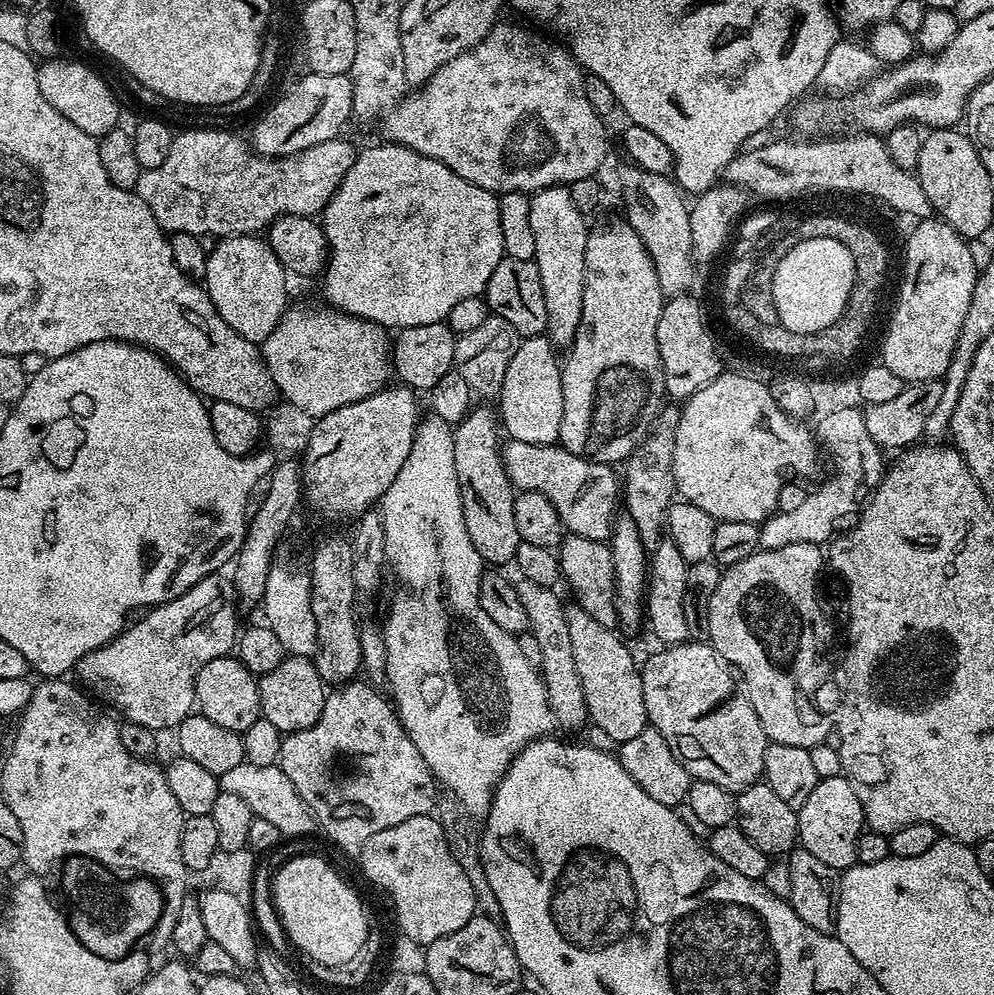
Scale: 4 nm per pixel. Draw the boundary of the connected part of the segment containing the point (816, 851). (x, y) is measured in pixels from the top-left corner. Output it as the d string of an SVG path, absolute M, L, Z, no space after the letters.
M841 774L816 783L810 798L802 802L796 817L800 831L799 847L810 850L814 858L837 870L847 870L857 863L856 847L860 833L865 831L866 821L856 785L847 776Z

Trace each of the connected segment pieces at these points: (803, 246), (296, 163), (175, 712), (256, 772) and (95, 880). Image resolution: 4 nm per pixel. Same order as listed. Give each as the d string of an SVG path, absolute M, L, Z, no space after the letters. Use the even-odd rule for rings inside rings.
M810 238L789 247L783 253L783 264L774 273L774 302L780 305L780 317L789 328L807 330L824 328L844 304L844 292L852 284L850 251L834 238Z
M192 128L173 135L170 154L166 154L162 166L143 169L134 191L150 206L165 233L185 232L201 238L247 236L267 229L283 216L319 217L357 155L357 149L352 149L344 138L337 138L318 142L318 146L310 146L293 156L257 156L245 137L243 140L220 128Z
M219 575L204 577L183 594L165 604L157 604L145 611L137 624L129 623L120 635L109 644L86 654L76 663L75 675L80 675L79 683L89 693L109 700L116 708L124 711L124 720L138 722L153 730L175 729L193 711L196 702L196 675L206 662L219 656L227 656L238 643L236 628L236 604L238 597L235 588L227 579L219 580Z
M245 762L234 766L234 770L229 770L227 774L222 774L218 779L222 792L238 794L238 798L242 798L246 806L250 806L252 815L266 818L266 822L272 823L280 831L281 837L308 836L312 831L314 833L317 831L315 816L304 805L304 800L296 793L290 778L286 778L279 763L270 766L254 766Z
M70 856L63 861L62 870L62 890L68 900L66 912L69 923L72 925L74 934L86 950L98 954L107 960L119 960L122 956L127 956L129 952L137 947L136 944L143 941L154 930L156 923L153 920L98 920L104 914L110 914L112 906L118 906L118 902L126 902L128 898L124 896L126 890L130 888L130 878L119 882L115 873L88 856ZM84 916L94 916L94 920L78 920Z

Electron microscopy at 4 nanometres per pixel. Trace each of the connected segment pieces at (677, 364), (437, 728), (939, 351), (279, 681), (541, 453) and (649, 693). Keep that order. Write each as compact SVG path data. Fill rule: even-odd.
M692 294L668 296L658 318L658 354L660 365L664 367L664 390L677 402L690 399L695 392L702 390L722 371L720 356L716 353L716 344L704 325L704 316L700 313L700 304Z
M431 414L425 415L416 425L416 436L410 446L410 454L406 462L402 462L400 476L394 478L392 490L382 498L382 511L385 524L385 561L392 560L392 572L400 583L400 589L396 592L396 601L388 608L388 621L382 624L382 633L387 648L387 663L392 666L392 692L391 699L400 717L401 724L407 730L408 736L418 746L418 754L426 762L426 766L432 771L433 776L441 785L449 788L454 800L461 805L464 811L473 818L487 817L492 808L492 793L497 784L508 773L508 768L514 762L527 744L533 744L536 740L547 737L551 728L554 728L556 719L552 713L552 707L548 701L548 695L544 689L543 675L530 662L526 662L526 654L522 654L522 646L518 646L516 636L511 632L502 630L486 610L482 610L480 601L480 579L486 571L485 561L480 559L478 550L474 550L474 542L470 542L470 534L466 530L466 522L462 514L462 498L460 497L460 479L456 473L454 462L454 438L452 437L453 425L442 422L442 418Z
M924 218L919 221L909 231L907 243L903 247L904 261L908 266L907 283L904 283L903 299L900 299L899 311L896 312L895 324L892 324L891 335L888 336L887 342L887 359L891 368L901 374L901 378L908 384L917 384L927 380L940 380L946 374L950 366L950 358L954 358L954 346L958 346L958 334L962 330L962 322L966 319L966 310L970 310L970 298L974 295L974 282L978 275L970 250L968 249L968 240L959 236L945 220L939 218Z
M285 655L278 667L270 670L270 674L259 677L260 715L274 726L278 726L281 734L301 732L312 728L314 722L324 709L326 685L316 669L315 659L306 656Z
M509 439L503 445L504 469L510 478L513 489L522 492L537 492L546 494L550 502L554 502L554 510L558 510L558 518L564 524L565 529L571 535L590 538L601 542L607 541L612 535L612 526L618 515L616 500L621 499L622 484L611 467L600 464L597 460L587 460L585 456L574 454L566 450L559 443L555 444L531 444L530 442L518 442Z
M689 639L683 644L670 644L661 647L659 650L661 652L654 653L645 664L643 661L640 673L642 694L646 698L646 714L648 715L649 725L656 728L658 734L662 734L662 738L666 738L670 750L674 750L674 754L680 759L682 766L693 780L714 782L717 786L722 786L726 790L737 794L743 792L750 785L757 783L764 775L764 759L766 758L766 750L770 741L767 734L762 730L762 722L758 722L758 714L754 714L754 706L748 701L748 693L744 691L734 675L732 664L726 658L722 658L722 654L718 654L718 650L711 642Z

